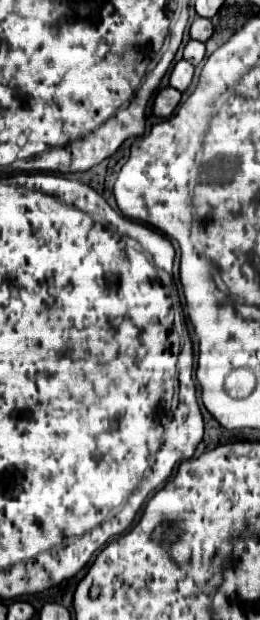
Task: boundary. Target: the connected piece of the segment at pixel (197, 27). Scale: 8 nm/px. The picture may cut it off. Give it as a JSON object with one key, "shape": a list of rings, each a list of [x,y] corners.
{"shape":[[[197,16],[195,22],[191,24],[191,38],[199,40],[199,42],[205,42],[205,40],[211,38],[211,34],[213,34],[213,24],[211,24],[211,20]]]}

